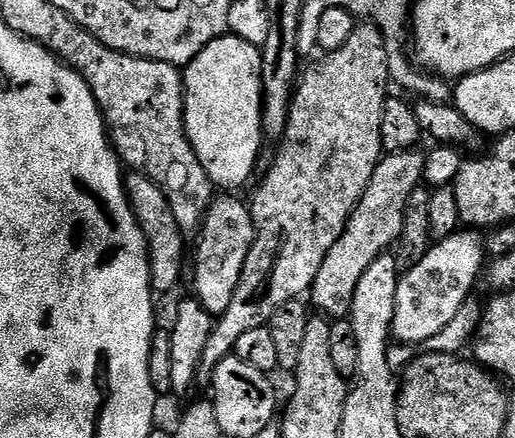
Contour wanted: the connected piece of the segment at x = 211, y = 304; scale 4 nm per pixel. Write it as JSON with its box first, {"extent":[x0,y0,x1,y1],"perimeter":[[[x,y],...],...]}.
{"extent":[194,196,255,319],"perimeter":[[[216,196],[203,214],[203,226],[197,234],[199,246],[195,249],[194,296],[215,319],[227,310],[229,303],[233,303],[233,291],[237,291],[237,283],[241,283],[241,271],[245,271],[245,259],[249,259],[255,238],[251,210],[235,197],[238,196]]]}

